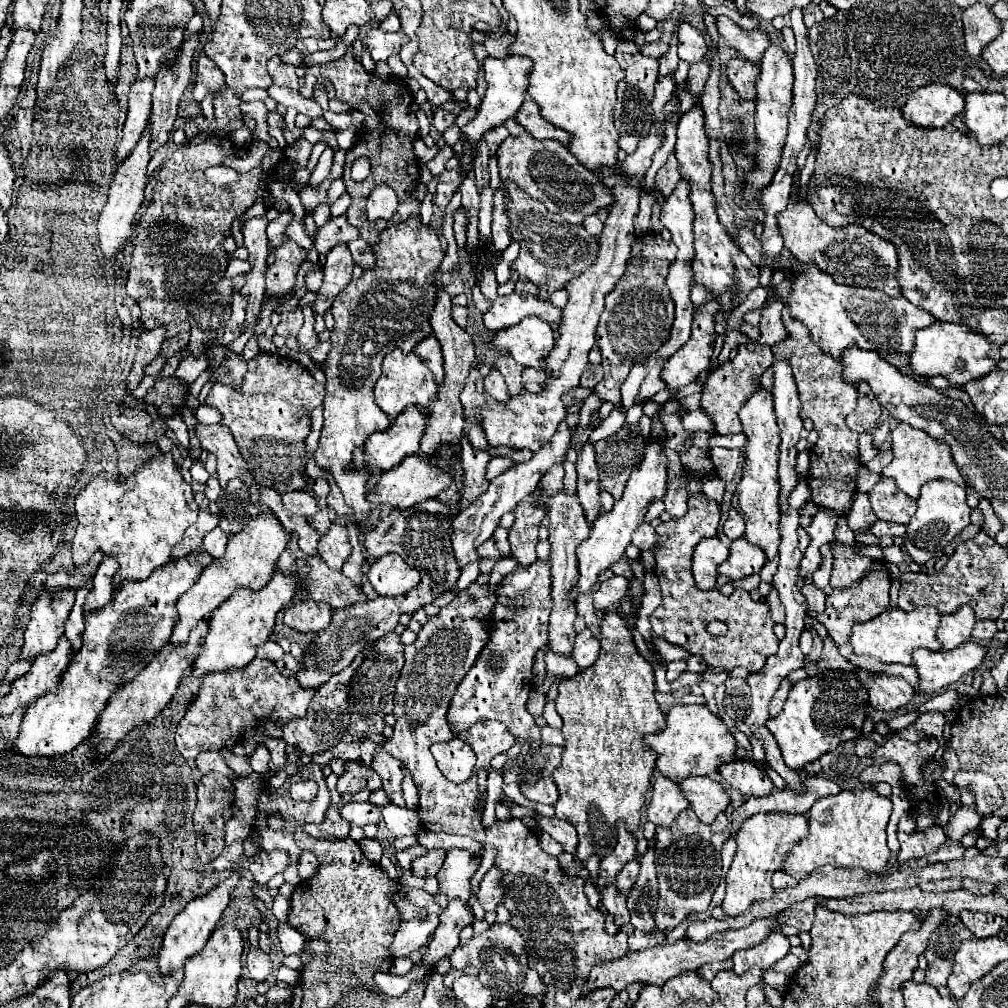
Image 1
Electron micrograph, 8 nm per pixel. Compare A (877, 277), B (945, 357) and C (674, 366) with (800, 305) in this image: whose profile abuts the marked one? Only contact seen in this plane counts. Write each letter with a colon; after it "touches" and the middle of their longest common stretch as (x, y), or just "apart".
A: touches (846, 284)
B: touches (916, 332)
C: apart

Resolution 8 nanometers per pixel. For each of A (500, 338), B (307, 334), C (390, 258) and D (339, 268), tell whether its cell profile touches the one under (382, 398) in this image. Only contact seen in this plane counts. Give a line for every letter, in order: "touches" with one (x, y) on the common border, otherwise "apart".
A: apart
B: apart
C: touches (380, 375)
D: apart

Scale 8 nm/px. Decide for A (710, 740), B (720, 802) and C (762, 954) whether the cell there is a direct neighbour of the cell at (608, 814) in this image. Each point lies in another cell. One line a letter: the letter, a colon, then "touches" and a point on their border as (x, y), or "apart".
A: touches (649, 747)
B: apart
C: apart

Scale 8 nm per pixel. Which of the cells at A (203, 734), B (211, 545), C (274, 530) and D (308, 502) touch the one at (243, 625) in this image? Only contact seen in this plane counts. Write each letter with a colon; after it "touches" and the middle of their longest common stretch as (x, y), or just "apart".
A: touches (229, 669)
B: apart
C: touches (239, 588)
D: apart

